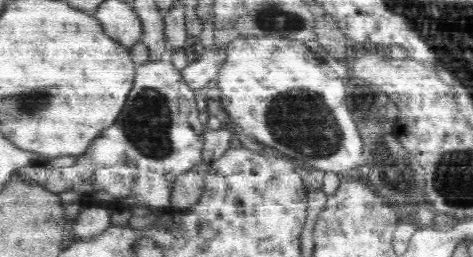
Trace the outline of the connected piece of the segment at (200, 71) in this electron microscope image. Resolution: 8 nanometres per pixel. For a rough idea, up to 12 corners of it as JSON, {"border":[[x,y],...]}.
{"border":[[211,46],[182,70],[196,92],[215,83],[225,46]]}

